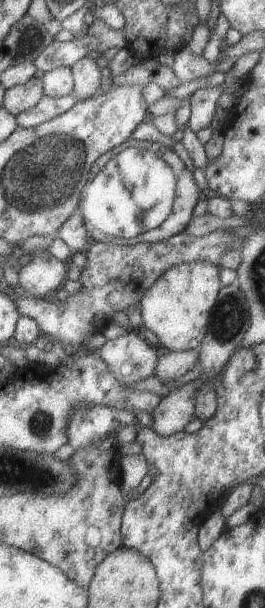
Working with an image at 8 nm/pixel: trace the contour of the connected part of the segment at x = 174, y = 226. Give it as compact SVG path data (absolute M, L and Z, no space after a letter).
M130 138L126 139L122 144L119 144L118 146L115 146L114 148L111 148L110 150L107 150L102 154L102 156L99 156L96 158L96 160L92 163L92 166L90 167L90 170L88 174L90 175L90 179L93 179L100 170L102 170L102 167L112 156L115 154L118 154L121 150L124 150L128 147L134 147L139 148L140 150L149 150L150 152L154 152L154 154L157 154L170 166L172 169L172 172L174 173L174 176L176 178L176 190L174 196L174 200L172 203L172 210L170 210L170 214L168 214L168 218L162 222L162 224L159 224L156 228L147 230L146 232L143 232L142 234L139 234L135 237L128 237L127 239L124 237L112 237L107 234L104 234L102 231L99 231L98 229L95 229L92 226L87 225L87 231L90 237L92 237L95 241L104 243L104 244L111 244L111 245L135 245L138 243L146 243L146 244L152 244L158 241L166 240L167 238L170 238L172 235L182 233L186 230L186 227L188 226L188 223L192 220L192 212L194 209L194 206L196 205L196 202L201 198L201 195L199 193L199 189L196 186L194 179L192 178L191 172L186 168L185 164L180 160L180 158L172 151L170 148L166 148L166 146L162 146L162 144L158 144L155 142L148 142L148 141L137 141L132 140Z

